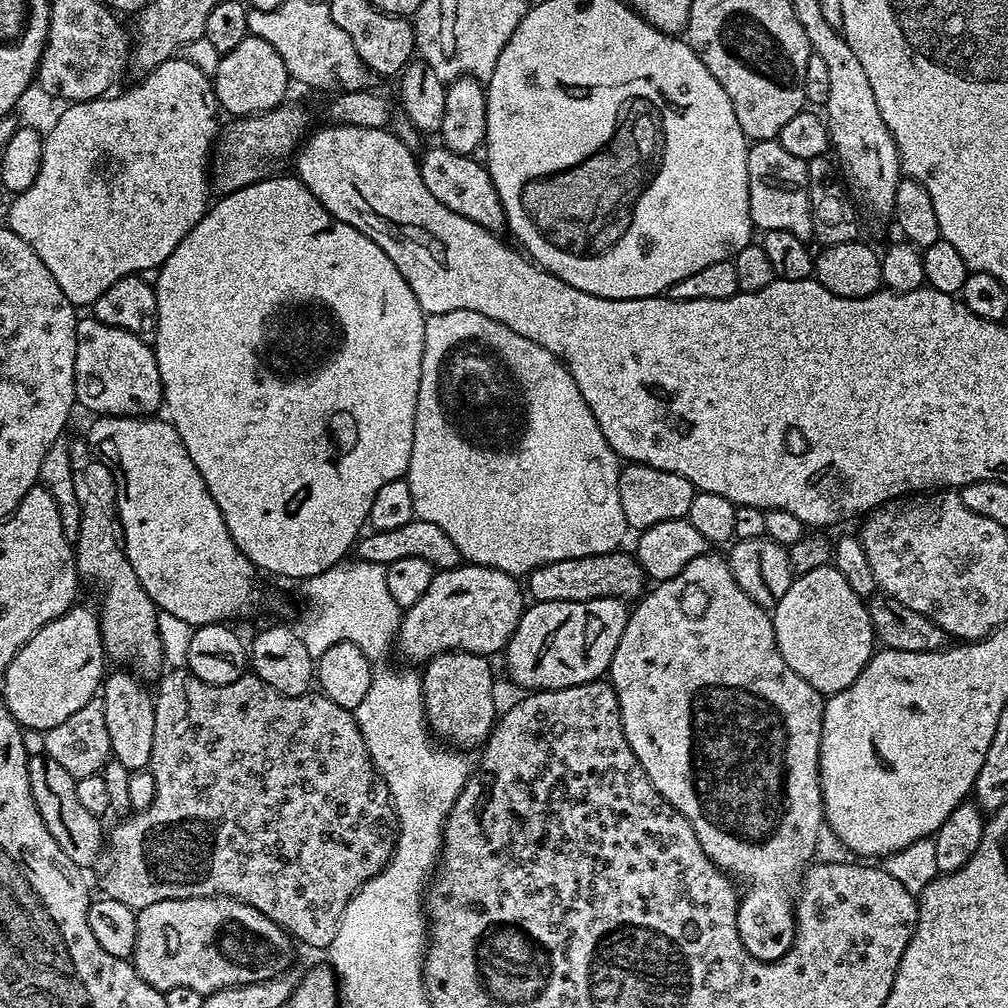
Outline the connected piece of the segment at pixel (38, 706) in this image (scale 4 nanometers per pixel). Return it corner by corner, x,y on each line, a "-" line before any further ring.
73,606
54,622
42,626
10,662
2,674
2,698
21,729
33,728
37,734
66,722
74,710
82,710
101,691
106,676
100,618
95,611

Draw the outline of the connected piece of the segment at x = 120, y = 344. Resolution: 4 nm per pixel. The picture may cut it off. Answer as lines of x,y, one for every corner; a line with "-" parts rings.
81,317
76,323
75,346
75,394
77,403
92,412
108,416
125,416
131,418
151,415
152,390
159,383
155,349
145,340
138,339
129,331
118,330
98,322
96,317

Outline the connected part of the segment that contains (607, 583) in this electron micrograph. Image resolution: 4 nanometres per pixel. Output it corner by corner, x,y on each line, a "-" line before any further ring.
624,550
587,556
586,558
570,558
569,560
549,560
541,563
528,576
526,592
533,601
542,602
586,602
594,598
618,598
632,602
645,591
646,577
640,569
635,555
624,553

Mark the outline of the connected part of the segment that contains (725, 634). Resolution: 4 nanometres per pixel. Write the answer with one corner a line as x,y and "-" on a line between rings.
705,554
694,558
682,574
674,574
674,578
659,581
656,588
645,591
638,603
628,614
626,630
622,630
622,638
618,638
618,650
614,650
614,658
606,673
612,688
616,691
620,707
622,730
626,734
626,742
630,742
630,750
634,750
634,758
646,770
650,782
654,782
654,790
662,794
674,810
678,810
694,826
694,834
698,834
698,842
702,842
702,850
714,863
729,876
742,885
738,914
738,934
750,950
754,958
776,960
787,957
793,951
798,940
798,916
792,912
792,899
797,899
798,889
813,863
812,855
816,852
816,843
820,840
820,828
826,824
826,796
820,782
820,743
822,742
822,714
825,697
806,678
798,678
790,666
786,666
786,658
776,645
776,635
769,609
758,606
738,586
734,574
730,570
727,559
723,555

